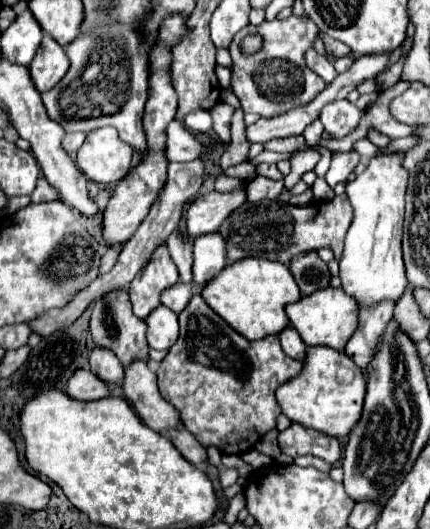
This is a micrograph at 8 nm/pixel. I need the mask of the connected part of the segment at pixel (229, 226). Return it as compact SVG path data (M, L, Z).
M345 194L335 196L319 206L293 206L283 200L261 200L243 202L219 228L219 234L227 242L227 258L237 262L249 256L261 256L271 262L289 264L299 252L311 252L317 248L331 248L339 260L343 254L345 234L353 220L351 204Z

